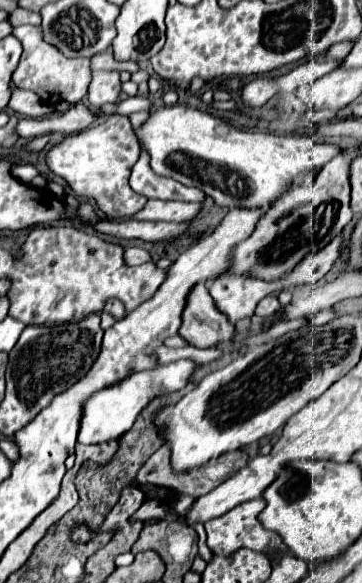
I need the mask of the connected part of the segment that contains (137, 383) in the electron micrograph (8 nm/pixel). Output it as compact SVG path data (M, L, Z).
M180 359L180 361L168 363L168 365L158 365L154 371L138 371L138 373L130 375L128 379L122 379L122 381L106 387L104 391L96 391L84 403L78 443L96 445L96 443L120 439L126 431L130 431L136 417L150 401L154 401L156 397L164 397L164 395L184 389L196 369L198 369L198 363L194 363L192 359Z

